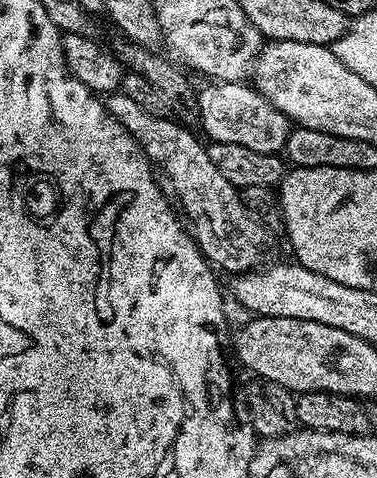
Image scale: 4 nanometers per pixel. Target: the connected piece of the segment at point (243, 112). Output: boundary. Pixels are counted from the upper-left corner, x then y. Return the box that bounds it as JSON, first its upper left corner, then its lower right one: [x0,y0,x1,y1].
[198,81,293,155]

